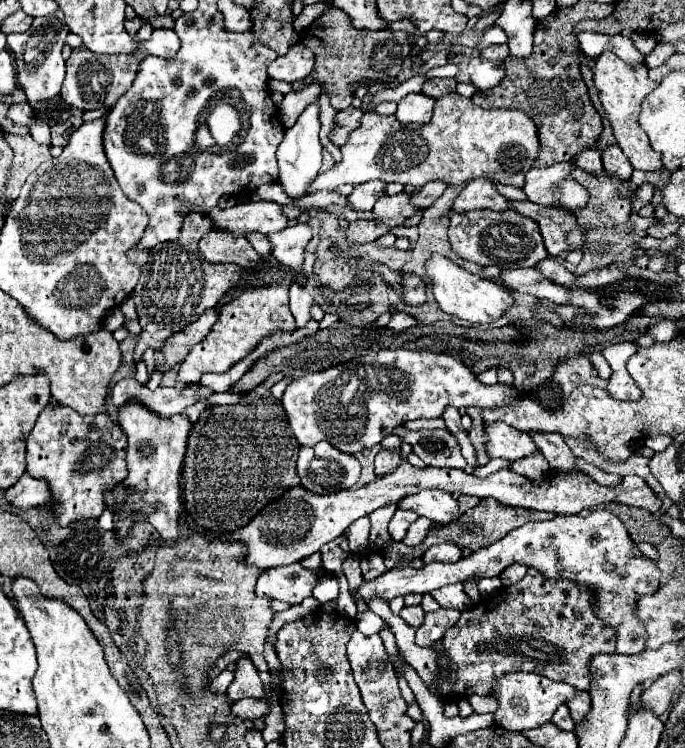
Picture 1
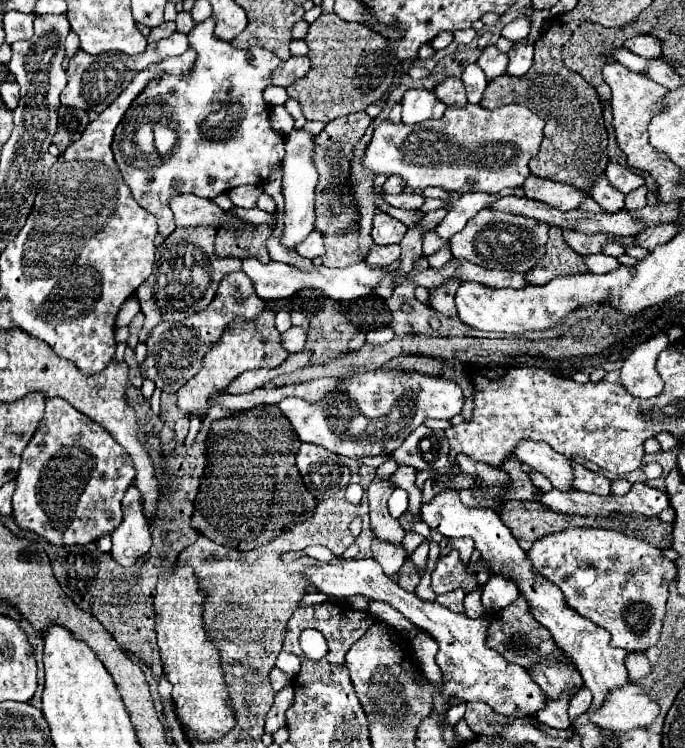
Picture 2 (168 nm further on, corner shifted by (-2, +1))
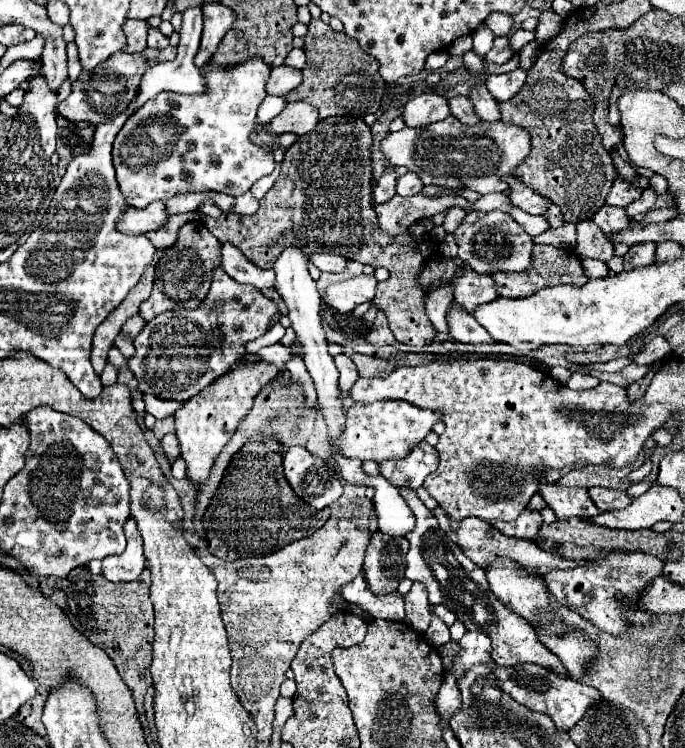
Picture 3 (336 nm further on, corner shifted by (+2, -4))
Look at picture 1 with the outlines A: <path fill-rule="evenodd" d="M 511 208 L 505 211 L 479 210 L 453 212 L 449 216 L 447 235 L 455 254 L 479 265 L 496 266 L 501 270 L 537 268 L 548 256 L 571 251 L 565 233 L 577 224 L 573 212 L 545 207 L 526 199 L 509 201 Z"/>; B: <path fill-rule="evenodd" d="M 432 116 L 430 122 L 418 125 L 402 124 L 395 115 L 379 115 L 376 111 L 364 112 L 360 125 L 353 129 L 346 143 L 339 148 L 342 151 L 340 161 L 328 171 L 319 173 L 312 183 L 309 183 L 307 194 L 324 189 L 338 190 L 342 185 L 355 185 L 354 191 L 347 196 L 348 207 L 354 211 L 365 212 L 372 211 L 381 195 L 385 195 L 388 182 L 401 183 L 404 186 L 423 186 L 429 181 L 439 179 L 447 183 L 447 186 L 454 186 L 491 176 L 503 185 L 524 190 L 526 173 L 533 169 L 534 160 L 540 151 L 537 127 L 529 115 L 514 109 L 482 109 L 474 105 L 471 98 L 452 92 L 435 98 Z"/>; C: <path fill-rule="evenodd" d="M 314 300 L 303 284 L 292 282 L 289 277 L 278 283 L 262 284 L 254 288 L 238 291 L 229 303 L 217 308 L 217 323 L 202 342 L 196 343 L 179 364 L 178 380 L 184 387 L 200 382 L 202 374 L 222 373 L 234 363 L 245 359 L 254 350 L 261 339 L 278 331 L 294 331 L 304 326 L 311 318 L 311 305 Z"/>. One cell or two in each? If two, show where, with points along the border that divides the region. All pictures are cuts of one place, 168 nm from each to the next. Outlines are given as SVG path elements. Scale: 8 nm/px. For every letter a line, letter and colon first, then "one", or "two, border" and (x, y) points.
A: two, border (511, 208), (528, 216), (537, 225), (545, 249), (549, 254)
B: two, border (387, 182), (370, 179), (355, 185)
C: two, border (293, 282), (288, 290), (288, 306), (297, 327)

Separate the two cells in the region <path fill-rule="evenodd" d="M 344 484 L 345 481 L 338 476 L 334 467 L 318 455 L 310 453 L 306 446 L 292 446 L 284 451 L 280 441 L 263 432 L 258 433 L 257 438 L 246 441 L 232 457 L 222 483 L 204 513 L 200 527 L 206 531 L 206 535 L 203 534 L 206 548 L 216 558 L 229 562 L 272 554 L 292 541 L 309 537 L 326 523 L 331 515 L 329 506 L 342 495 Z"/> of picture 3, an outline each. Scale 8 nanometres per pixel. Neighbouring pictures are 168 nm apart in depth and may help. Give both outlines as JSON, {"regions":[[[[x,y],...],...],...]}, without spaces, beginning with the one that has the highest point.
{"regions":[[[[262,432],[232,457],[200,524],[206,531],[203,537],[210,554],[226,562],[272,554],[292,541],[309,537],[326,523],[329,507],[314,509],[292,490],[282,468],[283,452],[280,441]]],[[[292,446],[285,450],[282,468],[292,490],[314,509],[329,507],[344,491],[345,481],[334,467],[310,453],[306,446]]]]}

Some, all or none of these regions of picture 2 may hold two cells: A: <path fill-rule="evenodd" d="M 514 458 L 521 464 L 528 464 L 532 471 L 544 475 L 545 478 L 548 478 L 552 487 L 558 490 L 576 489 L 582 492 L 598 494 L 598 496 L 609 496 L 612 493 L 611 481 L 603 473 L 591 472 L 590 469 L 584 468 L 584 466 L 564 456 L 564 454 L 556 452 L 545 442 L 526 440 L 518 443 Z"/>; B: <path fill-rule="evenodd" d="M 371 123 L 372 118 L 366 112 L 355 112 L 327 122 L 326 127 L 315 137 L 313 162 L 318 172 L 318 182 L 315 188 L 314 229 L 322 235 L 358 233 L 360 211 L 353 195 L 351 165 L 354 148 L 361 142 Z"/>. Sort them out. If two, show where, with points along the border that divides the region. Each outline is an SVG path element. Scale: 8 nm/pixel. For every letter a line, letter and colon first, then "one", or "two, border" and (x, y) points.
A: two, border (572, 460), (570, 465), (574, 488)
B: one

